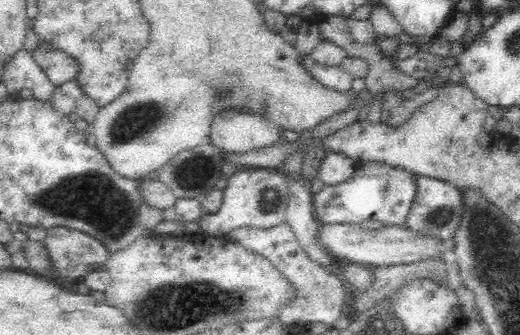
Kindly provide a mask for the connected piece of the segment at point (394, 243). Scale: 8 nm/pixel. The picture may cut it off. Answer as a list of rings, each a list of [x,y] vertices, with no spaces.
[[[323,224],[319,237],[333,257],[346,258],[362,265],[375,264],[377,267],[409,264],[427,259],[451,259],[457,246],[455,237],[443,239],[437,235],[427,235],[399,226],[373,230],[362,228],[357,224]]]

